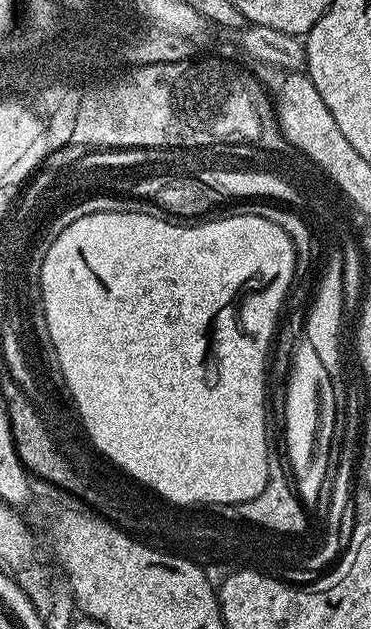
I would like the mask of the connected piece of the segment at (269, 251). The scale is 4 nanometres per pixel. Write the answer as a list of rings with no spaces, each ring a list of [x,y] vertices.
[[[138,209],[131,212],[99,212],[90,213],[89,216],[80,217],[68,228],[62,229],[60,236],[50,245],[49,251],[45,255],[44,264],[41,265],[40,281],[41,293],[43,294],[43,308],[45,309],[45,330],[51,338],[51,347],[55,350],[55,359],[59,362],[57,367],[58,374],[62,375],[63,380],[71,386],[71,391],[75,394],[75,399],[79,399],[81,408],[81,417],[87,419],[87,428],[89,434],[95,435],[93,444],[100,455],[106,457],[114,466],[122,472],[134,473],[134,475],[143,475],[146,483],[152,483],[155,494],[168,502],[174,502],[179,505],[204,505],[207,503],[244,503],[261,489],[265,489],[265,481],[269,477],[269,457],[267,456],[267,360],[272,354],[271,339],[276,338],[279,325],[279,316],[284,310],[287,294],[295,279],[295,256],[293,241],[281,225],[273,225],[273,221],[265,221],[265,217],[246,215],[223,216],[221,221],[209,221],[201,225],[192,227],[182,227],[173,225],[169,221],[161,221],[158,215],[148,213],[146,210]]]

